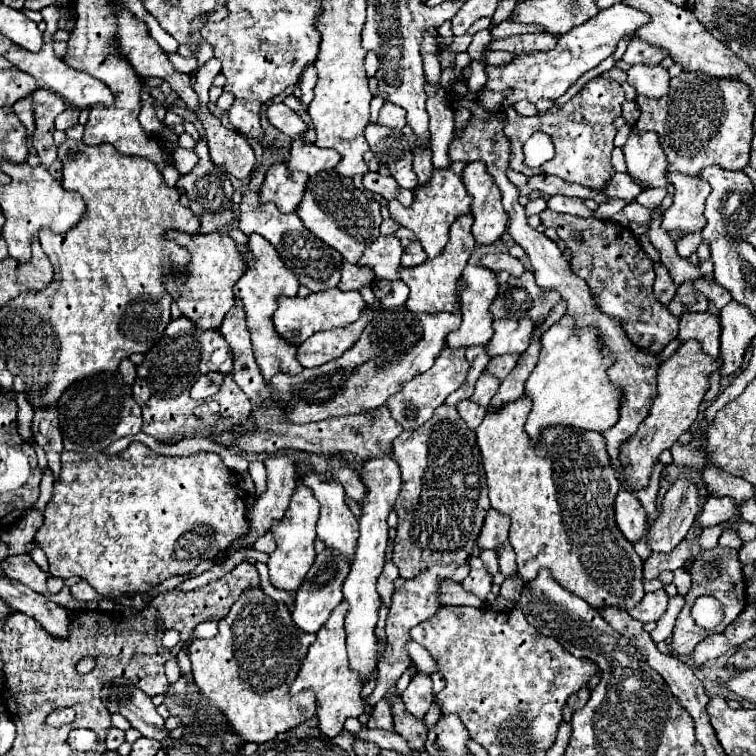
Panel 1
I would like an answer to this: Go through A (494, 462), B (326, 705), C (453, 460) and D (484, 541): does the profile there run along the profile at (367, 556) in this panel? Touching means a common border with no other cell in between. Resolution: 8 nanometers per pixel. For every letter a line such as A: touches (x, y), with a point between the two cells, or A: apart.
A: apart
B: touches (345, 645)
C: touches (400, 479)
D: apart

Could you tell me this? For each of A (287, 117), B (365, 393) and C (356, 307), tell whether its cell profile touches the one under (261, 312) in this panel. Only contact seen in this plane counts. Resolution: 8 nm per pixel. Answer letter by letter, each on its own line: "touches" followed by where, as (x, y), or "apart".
A: apart
B: touches (286, 373)
C: touches (273, 321)

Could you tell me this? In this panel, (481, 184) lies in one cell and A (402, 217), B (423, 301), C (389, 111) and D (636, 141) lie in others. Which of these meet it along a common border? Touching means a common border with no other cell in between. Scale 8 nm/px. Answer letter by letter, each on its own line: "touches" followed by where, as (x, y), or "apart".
A: touches (467, 194)
B: touches (471, 228)
C: apart
D: apart

